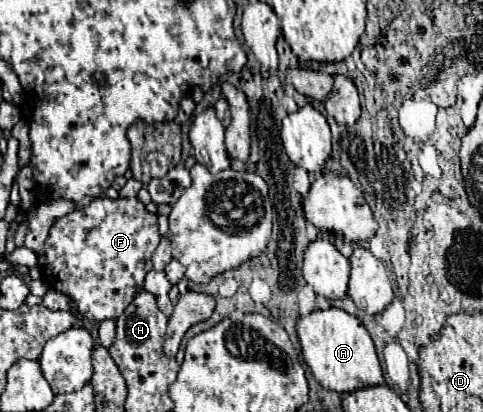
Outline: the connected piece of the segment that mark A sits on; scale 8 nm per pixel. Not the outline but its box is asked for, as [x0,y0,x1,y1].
[297,307,385,395]

